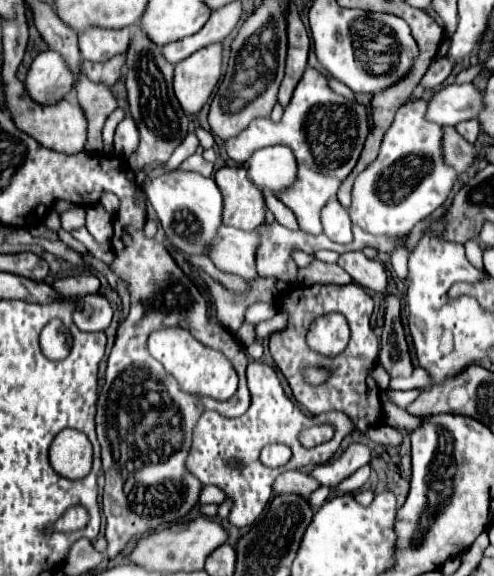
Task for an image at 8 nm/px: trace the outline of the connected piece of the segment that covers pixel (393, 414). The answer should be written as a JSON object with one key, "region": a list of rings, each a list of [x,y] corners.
{"region":[[[383,392],[383,396],[381,396],[381,400],[383,400],[383,414],[385,414],[385,422],[387,424],[391,424],[391,426],[395,426],[395,428],[417,428],[419,424],[421,424],[421,418],[417,418],[417,416],[411,416],[409,412],[405,412],[405,410],[401,410],[401,408],[397,408],[395,404],[391,404],[389,400],[387,400],[387,396],[385,396],[385,392]]]}

